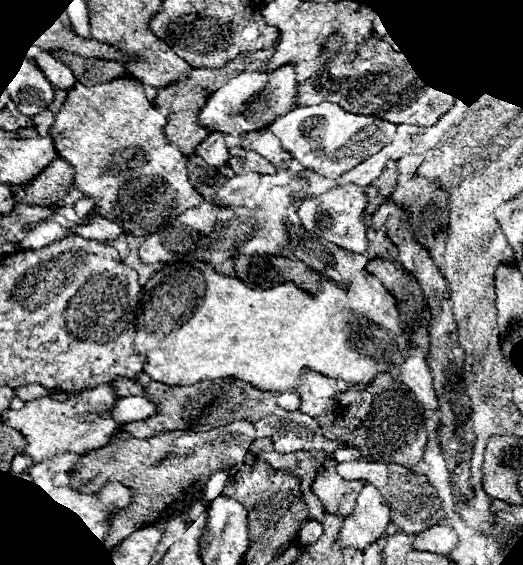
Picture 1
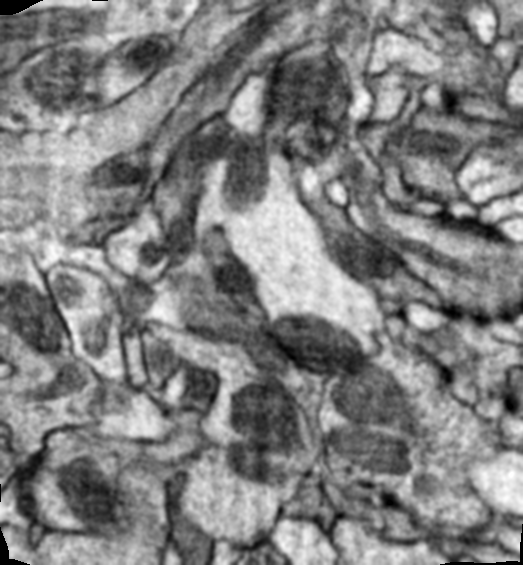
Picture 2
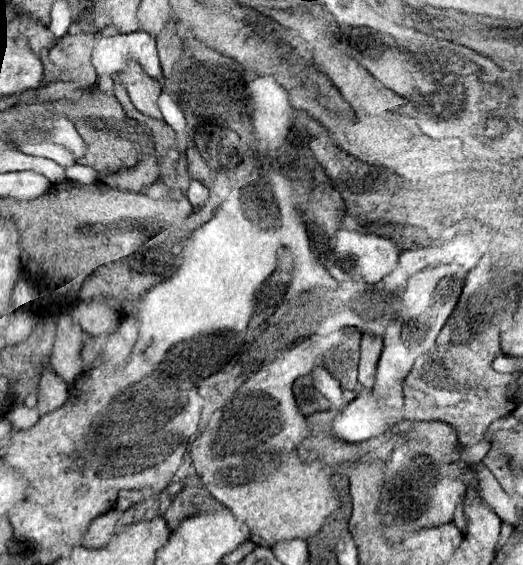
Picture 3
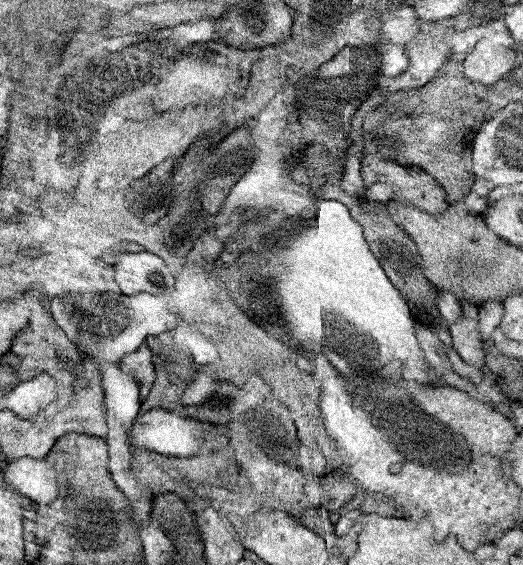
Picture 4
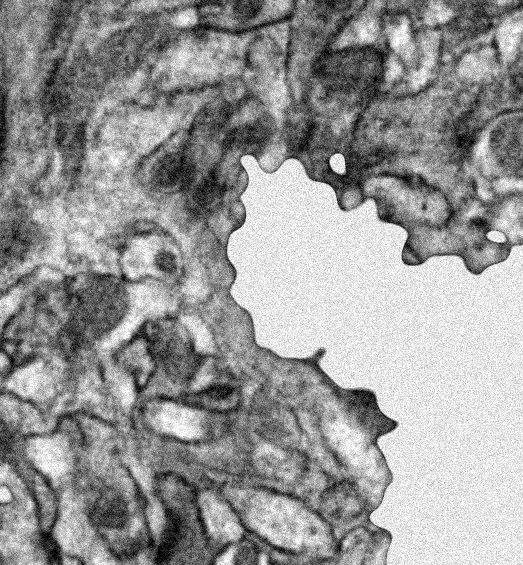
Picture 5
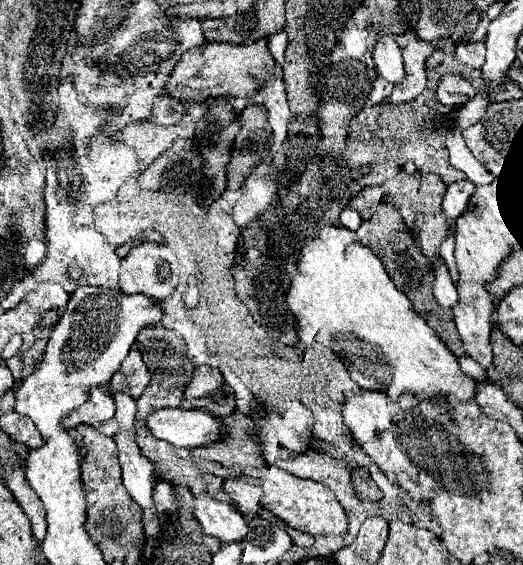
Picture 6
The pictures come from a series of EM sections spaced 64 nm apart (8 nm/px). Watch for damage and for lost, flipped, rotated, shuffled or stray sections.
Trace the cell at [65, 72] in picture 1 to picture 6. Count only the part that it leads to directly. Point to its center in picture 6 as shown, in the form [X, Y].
[221, 521]

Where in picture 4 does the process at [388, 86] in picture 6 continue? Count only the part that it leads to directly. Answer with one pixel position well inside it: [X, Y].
[395, 56]

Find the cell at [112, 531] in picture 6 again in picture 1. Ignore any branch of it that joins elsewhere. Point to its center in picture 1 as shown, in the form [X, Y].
[210, 23]

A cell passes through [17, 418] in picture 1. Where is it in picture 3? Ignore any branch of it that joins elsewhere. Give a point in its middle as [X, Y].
[25, 364]

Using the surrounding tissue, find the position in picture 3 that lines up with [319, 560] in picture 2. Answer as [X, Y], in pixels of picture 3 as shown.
[183, 560]

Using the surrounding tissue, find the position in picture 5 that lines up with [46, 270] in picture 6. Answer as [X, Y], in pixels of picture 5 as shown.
[45, 254]

